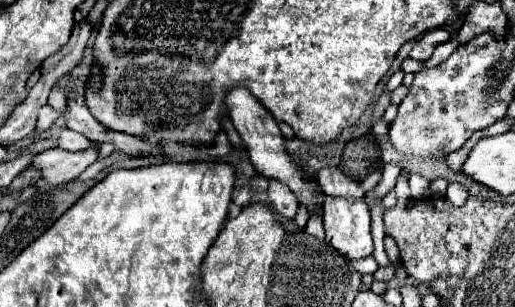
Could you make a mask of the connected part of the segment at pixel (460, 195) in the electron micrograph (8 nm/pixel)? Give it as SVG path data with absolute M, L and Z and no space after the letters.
M451 183L447 187L447 195L445 195L455 207L461 207L467 201L467 191L459 185L459 183Z

